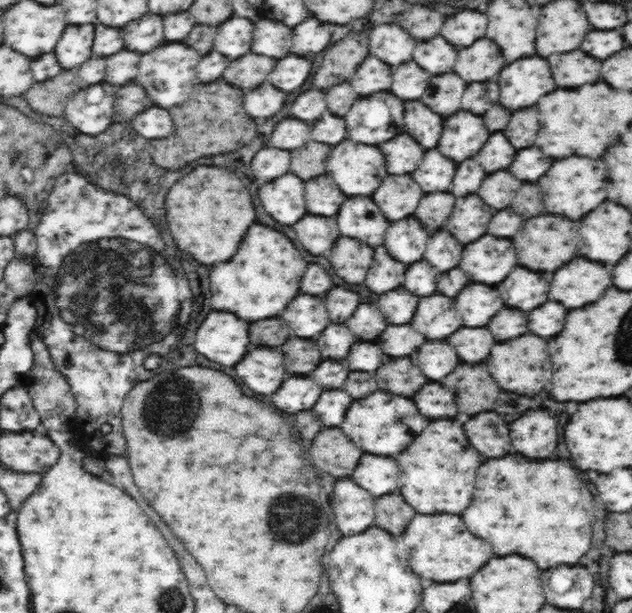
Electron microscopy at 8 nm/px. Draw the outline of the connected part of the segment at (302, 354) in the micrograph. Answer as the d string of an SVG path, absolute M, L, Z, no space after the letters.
M290 338L282 346L282 352L284 352L286 370L294 372L294 374L308 374L322 362L318 346L314 340Z

